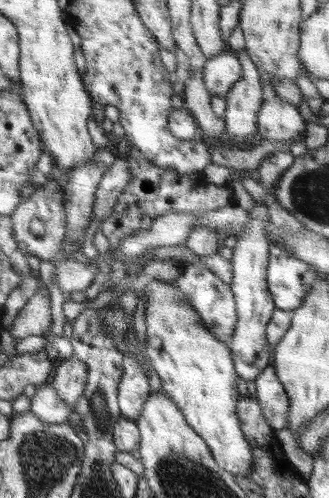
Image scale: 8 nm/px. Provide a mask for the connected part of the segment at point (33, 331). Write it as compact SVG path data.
M42 284L35 296L32 296L24 308L18 312L9 333L16 341L31 335L41 336L46 330L51 330L52 325L51 300L46 284Z

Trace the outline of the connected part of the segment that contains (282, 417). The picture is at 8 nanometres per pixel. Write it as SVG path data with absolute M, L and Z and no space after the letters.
M269 365L255 380L257 401L266 423L278 432L286 427L289 419L289 398L284 385L277 378L274 368Z

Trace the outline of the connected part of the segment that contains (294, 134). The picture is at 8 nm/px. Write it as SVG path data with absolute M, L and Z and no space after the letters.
M267 96L257 113L259 141L293 140L305 134L305 122L298 108L278 96Z

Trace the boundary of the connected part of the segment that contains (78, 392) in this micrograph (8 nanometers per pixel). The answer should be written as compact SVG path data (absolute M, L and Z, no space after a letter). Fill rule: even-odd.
M71 357L62 360L49 372L48 382L73 411L77 400L83 395L87 378L86 363Z

